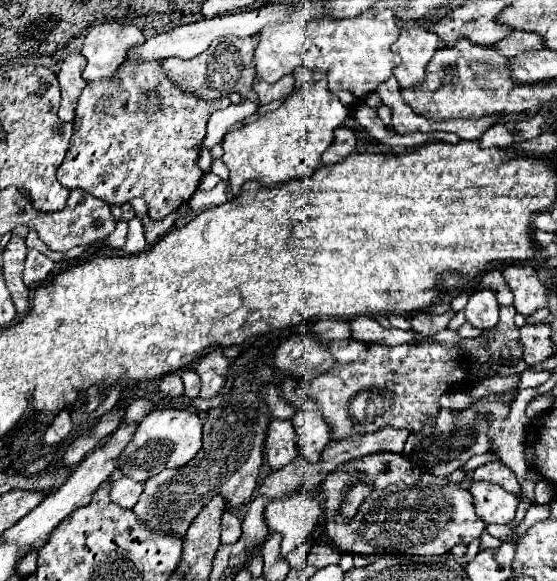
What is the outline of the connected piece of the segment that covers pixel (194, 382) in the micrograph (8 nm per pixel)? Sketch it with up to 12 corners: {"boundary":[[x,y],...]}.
{"boundary":[[182,370],[184,396],[200,394],[200,376],[194,370]]}

